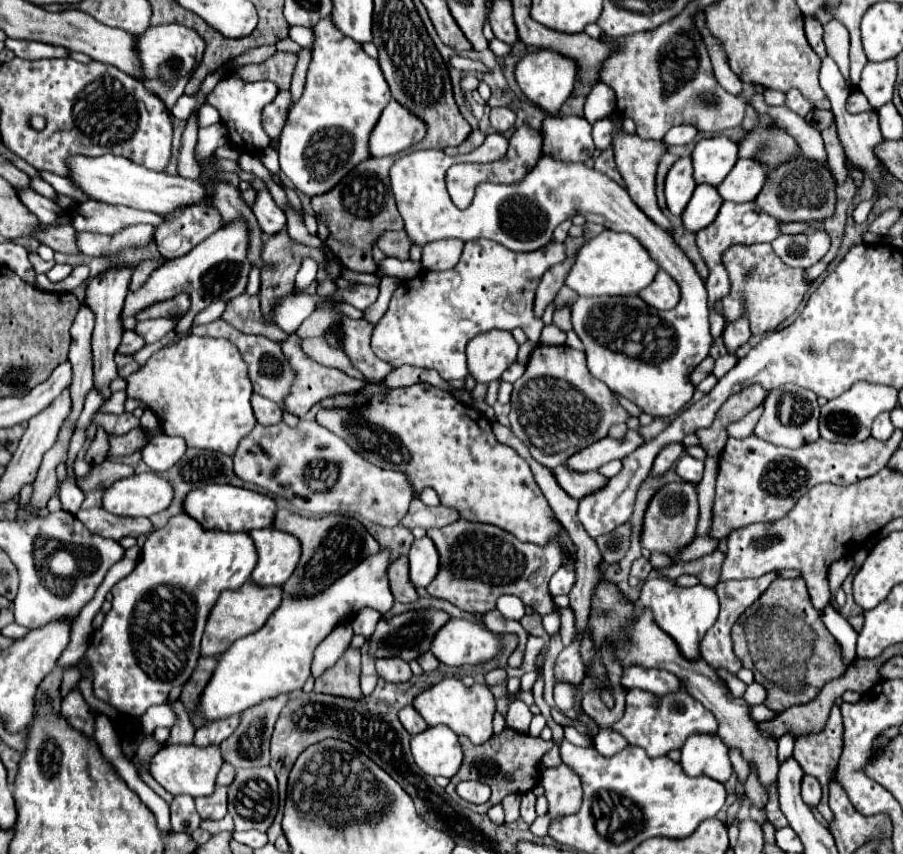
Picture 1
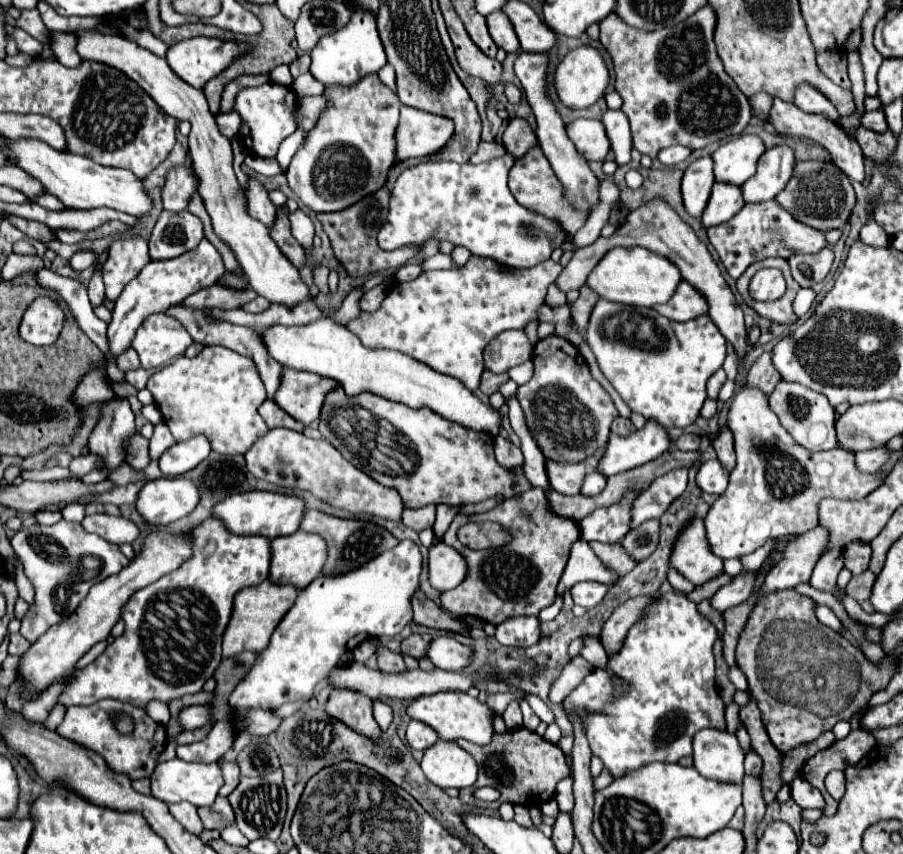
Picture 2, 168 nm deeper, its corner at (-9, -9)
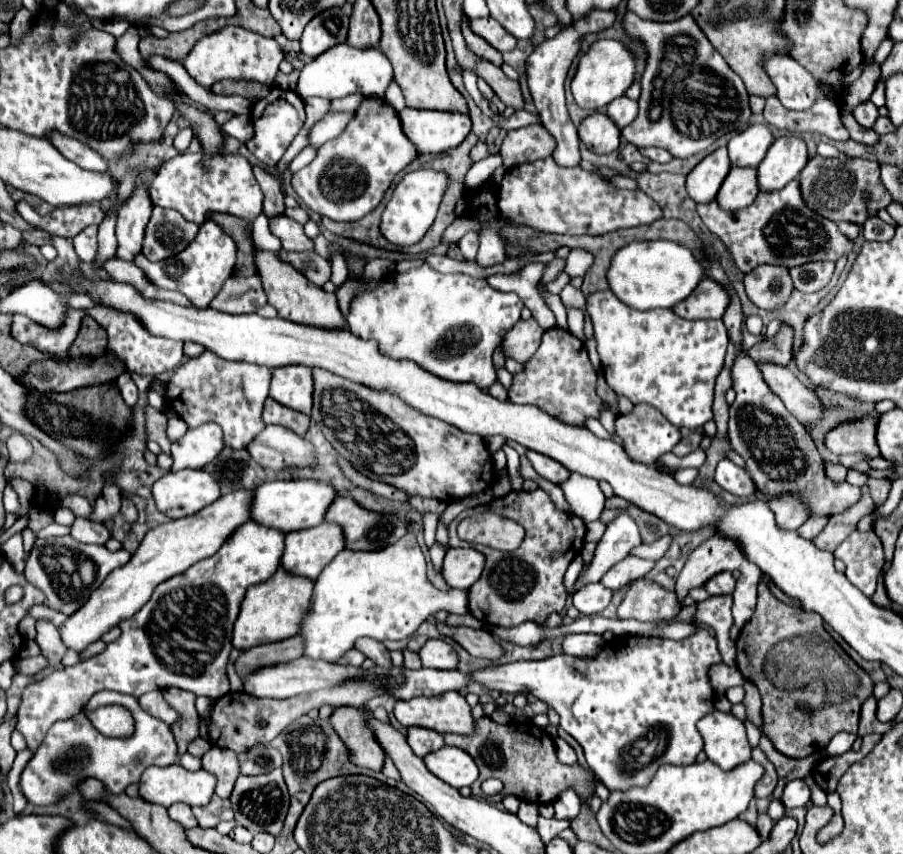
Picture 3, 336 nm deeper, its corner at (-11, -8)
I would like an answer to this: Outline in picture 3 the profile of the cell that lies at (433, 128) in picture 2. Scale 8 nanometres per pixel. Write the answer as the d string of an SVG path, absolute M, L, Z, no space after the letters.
M406 107L400 113L400 121L418 153L442 153L458 147L472 131L472 119L466 113L418 111Z

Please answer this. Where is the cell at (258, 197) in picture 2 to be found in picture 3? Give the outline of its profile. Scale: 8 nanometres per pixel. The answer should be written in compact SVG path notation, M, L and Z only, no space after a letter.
M202 151L198 153L178 153L176 157L168 159L160 171L156 173L156 177L150 183L150 199L154 205L164 207L164 209L176 209L178 213L182 213L182 217L186 221L192 221L196 225L202 225L204 221L208 221L210 213L230 213L248 221L254 221L260 213L262 213L262 191L260 185L252 173L252 165L248 163L246 157L242 155L232 155L232 153L216 153L216 155L204 155Z

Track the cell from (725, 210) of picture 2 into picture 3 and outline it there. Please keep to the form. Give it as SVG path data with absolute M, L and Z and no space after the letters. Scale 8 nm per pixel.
M730 169L728 177L724 179L716 195L716 201L720 203L722 209L734 211L734 209L748 207L758 193L760 189L758 189L756 169Z

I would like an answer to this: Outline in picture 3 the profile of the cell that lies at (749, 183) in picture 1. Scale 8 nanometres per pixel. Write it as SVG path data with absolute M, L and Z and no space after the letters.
M780 137L780 139L776 139L774 145L770 147L770 153L766 153L766 161L762 161L762 165L758 165L758 185L760 185L760 191L782 189L794 177L798 177L798 173L806 167L808 159L810 157L808 157L806 143L800 137Z

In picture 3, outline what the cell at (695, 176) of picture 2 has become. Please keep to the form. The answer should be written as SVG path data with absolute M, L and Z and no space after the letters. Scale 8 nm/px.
M718 147L710 155L706 155L686 177L688 195L696 203L708 203L716 197L722 181L730 171L730 159L726 147Z

